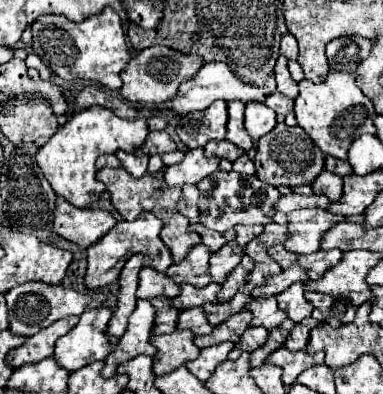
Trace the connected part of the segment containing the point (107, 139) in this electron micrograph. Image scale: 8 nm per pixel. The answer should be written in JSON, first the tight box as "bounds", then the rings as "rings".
{"bounds":[37,106,149,208],"rings":[[[91,106],[85,108],[69,118],[65,126],[61,126],[37,152],[37,164],[41,172],[45,174],[47,182],[55,190],[55,194],[63,196],[67,202],[71,202],[77,208],[89,208],[91,202],[95,202],[101,192],[105,190],[105,184],[97,180],[95,176],[95,160],[101,154],[113,154],[115,150],[127,150],[135,152],[143,146],[143,142],[149,136],[147,118],[119,118],[105,106]]]}

